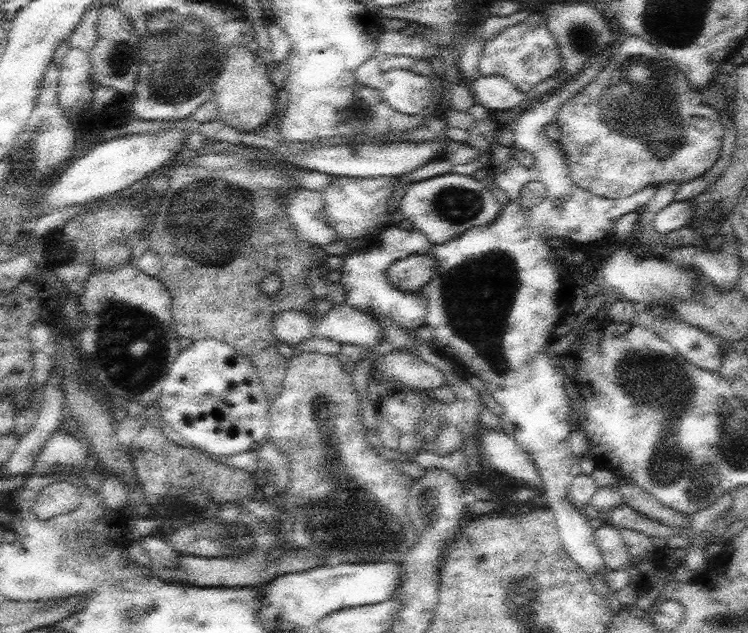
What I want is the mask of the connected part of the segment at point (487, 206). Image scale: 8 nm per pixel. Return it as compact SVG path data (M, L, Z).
M447 173L424 182L414 182L406 188L400 200L399 208L404 219L414 223L414 228L421 230L432 244L444 244L458 238L465 230L485 227L496 218L500 218L504 206L488 189L488 180L480 176L462 176Z

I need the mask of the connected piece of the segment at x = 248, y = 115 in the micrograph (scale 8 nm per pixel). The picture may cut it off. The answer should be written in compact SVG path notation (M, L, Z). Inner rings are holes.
M232 45L227 52L226 64L213 84L213 100L217 103L217 120L236 128L240 133L262 133L261 129L272 117L277 117L274 105L277 89L260 52L253 53L248 45Z

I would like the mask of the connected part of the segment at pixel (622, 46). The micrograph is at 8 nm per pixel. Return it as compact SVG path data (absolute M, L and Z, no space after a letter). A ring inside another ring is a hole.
M630 36L626 41L616 44L614 68L612 68L612 60L610 59L610 62L588 83L588 86L580 89L562 105L562 108L557 112L555 123L560 127L562 132L558 140L558 145L560 145L560 149L566 155L566 163L570 167L570 177L572 177L574 185L577 185L580 189L591 191L599 197L624 199L642 191L649 185L662 186L662 184L670 181L682 185L690 180L699 178L705 173L709 173L712 166L715 166L719 161L722 149L724 126L722 125L720 116L721 113L704 102L701 91L690 86L685 74L672 59L664 56L652 42L644 40L641 36Z

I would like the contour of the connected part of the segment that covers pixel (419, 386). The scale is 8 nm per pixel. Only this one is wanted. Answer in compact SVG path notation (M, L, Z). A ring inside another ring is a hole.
M396 350L374 359L372 372L376 380L397 380L416 390L440 388L446 384L440 368L425 362L420 356Z

